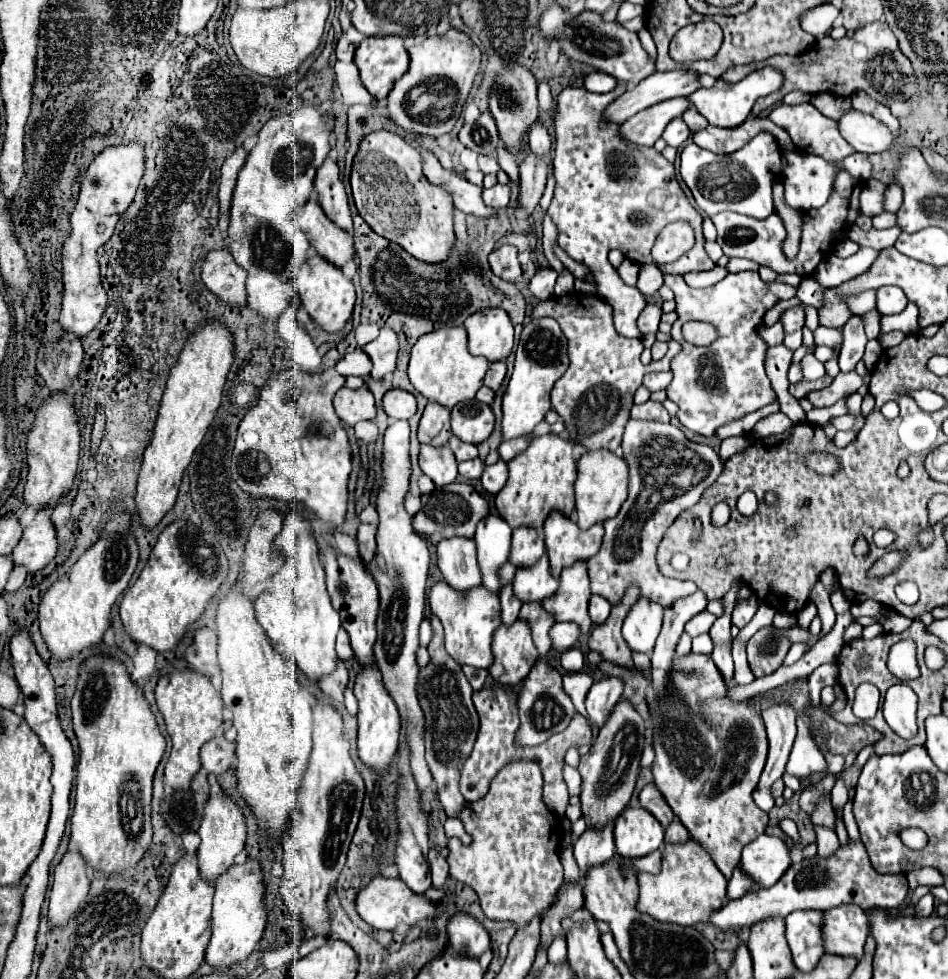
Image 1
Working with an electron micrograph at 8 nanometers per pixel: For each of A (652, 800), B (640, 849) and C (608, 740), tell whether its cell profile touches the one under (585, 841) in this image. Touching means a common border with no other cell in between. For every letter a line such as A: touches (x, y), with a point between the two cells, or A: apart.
A: apart
B: touches (613, 840)
C: touches (600, 828)

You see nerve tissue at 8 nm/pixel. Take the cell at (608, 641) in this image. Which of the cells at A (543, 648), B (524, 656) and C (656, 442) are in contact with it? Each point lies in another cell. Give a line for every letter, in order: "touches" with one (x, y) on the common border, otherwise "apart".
A: apart
B: apart
C: touches (626, 592)

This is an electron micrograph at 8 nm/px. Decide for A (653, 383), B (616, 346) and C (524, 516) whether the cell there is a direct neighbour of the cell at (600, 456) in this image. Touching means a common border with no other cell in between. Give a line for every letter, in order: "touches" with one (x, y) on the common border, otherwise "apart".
A: apart
B: touches (602, 448)
C: touches (574, 488)

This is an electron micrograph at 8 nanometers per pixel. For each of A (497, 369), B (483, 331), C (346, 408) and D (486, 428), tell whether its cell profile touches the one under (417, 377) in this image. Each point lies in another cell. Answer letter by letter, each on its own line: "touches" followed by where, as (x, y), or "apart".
A: touches (485, 373)
B: touches (467, 347)
C: apart
D: touches (462, 400)

